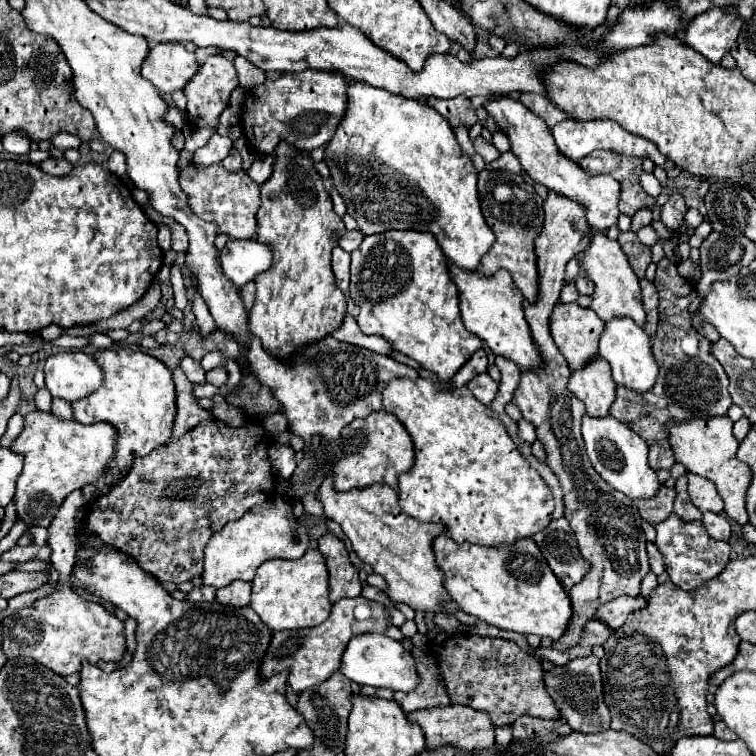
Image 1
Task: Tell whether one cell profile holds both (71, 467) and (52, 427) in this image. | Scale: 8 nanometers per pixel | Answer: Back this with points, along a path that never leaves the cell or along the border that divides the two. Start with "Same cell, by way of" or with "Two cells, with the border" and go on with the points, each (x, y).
Same cell, by way of (64, 453)

